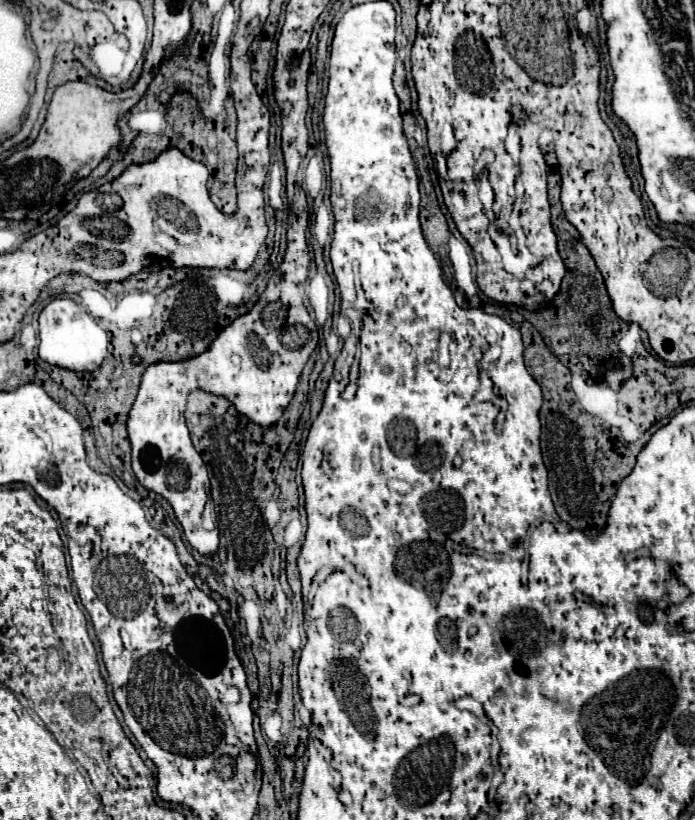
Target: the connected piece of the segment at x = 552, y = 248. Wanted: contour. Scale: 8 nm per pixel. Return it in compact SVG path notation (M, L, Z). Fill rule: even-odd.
M441 181L440 186L443 193L444 203L456 223L456 229L462 233L462 237L470 243L474 257L476 257L476 281L480 285L480 289L494 301L500 303L514 303L514 305L522 305L526 309L540 309L542 305L550 303L552 297L558 293L562 279L566 273L564 263L560 261L560 255L556 251L556 245L528 245L530 253L536 255L540 259L540 265L530 269L526 273L526 279L516 279L510 273L504 273L502 261L500 257L496 257L498 249L494 245L494 241L488 235L488 217L484 213L484 205L482 205L477 190L470 195L468 193L469 183L464 185L456 185L456 191L449 191L449 181ZM546 261L546 263L544 263ZM552 261L552 263L550 263Z

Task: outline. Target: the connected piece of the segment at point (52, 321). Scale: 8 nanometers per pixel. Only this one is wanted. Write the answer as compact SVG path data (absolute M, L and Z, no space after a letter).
M54 299L40 313L40 359L60 369L84 373L98 369L107 355L108 338L100 325L72 299Z

